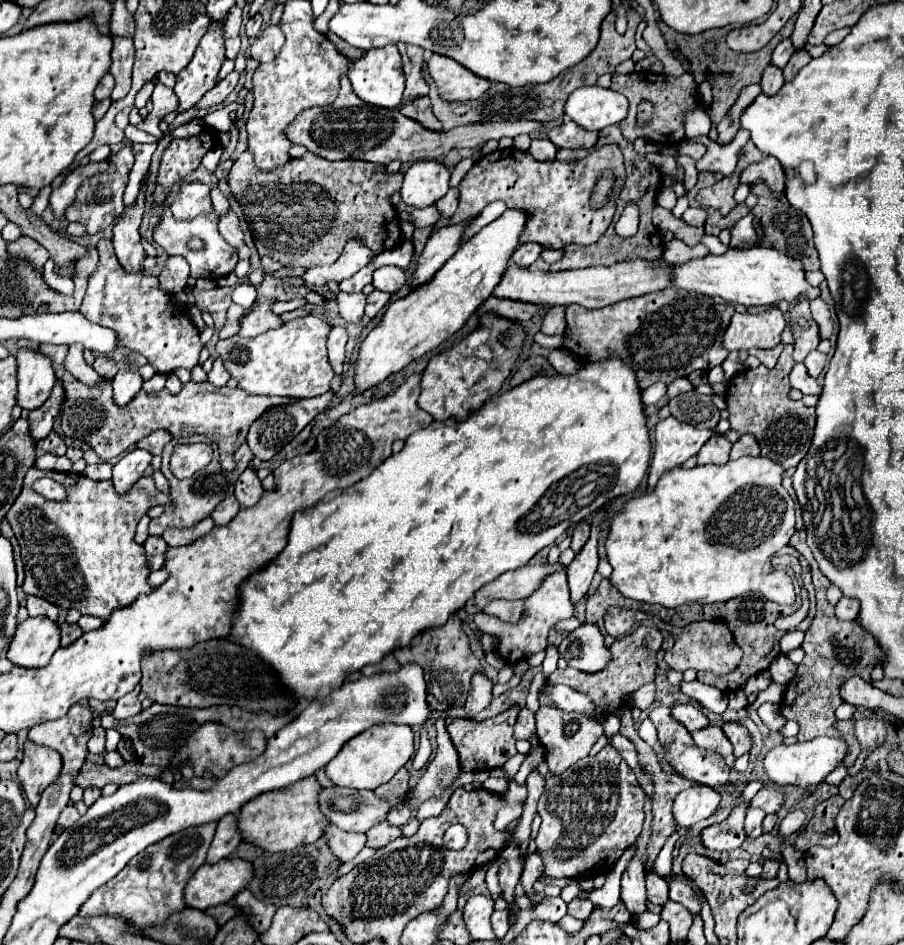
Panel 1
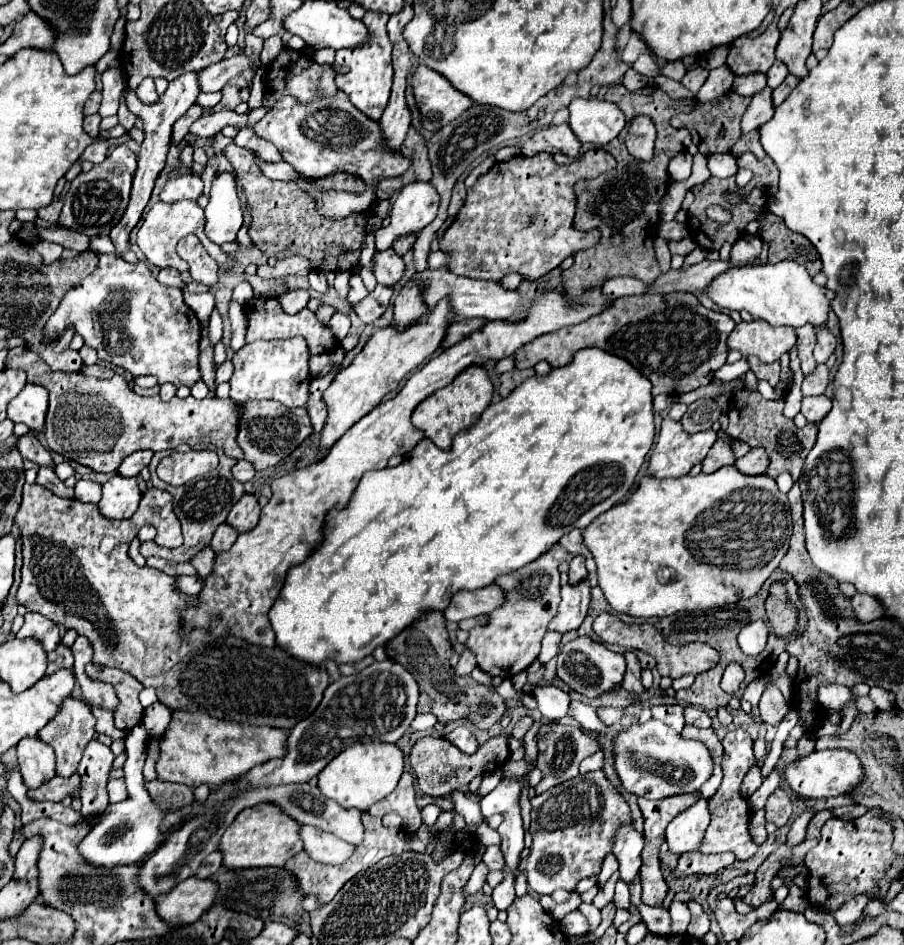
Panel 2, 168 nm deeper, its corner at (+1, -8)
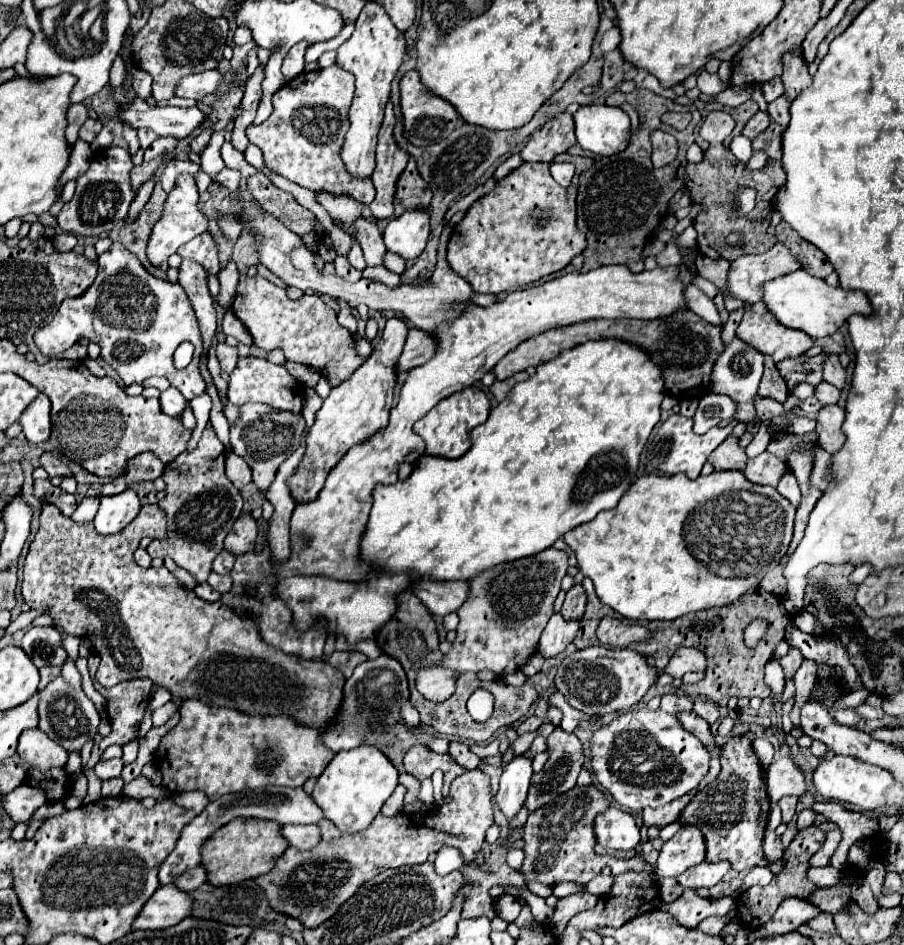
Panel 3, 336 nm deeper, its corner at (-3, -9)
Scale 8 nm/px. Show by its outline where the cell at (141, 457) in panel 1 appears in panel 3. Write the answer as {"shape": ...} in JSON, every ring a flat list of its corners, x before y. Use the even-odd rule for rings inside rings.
{"shape":[[124,490,114,496,100,498,100,510,94,518,94,526,100,534,116,534,128,526,140,512,140,498,134,490]]}

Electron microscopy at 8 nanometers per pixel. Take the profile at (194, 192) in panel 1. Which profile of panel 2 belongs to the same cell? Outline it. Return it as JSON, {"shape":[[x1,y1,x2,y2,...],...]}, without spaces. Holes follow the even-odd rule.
{"shape":[[194,173,188,175,174,175,166,181,160,191,162,201,180,201,180,197,188,197,196,201,202,193,202,179]]}

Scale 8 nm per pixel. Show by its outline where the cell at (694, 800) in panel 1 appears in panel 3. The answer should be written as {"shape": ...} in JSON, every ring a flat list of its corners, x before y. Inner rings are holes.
{"shape":[[684,826,672,840,668,840,662,846,656,864,658,878,678,876,686,868,700,864,704,858,706,858,706,846,702,830,698,830,698,826]]}

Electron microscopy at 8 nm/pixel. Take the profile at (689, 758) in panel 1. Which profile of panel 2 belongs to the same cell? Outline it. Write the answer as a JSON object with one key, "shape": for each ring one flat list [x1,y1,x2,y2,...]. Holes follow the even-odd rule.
{"shape":[[650,719,644,725,636,723,620,729,612,739,614,745,614,769,622,787,636,797,664,799,682,793,694,793,712,775,712,757,704,743,684,739,672,727,662,721]]}

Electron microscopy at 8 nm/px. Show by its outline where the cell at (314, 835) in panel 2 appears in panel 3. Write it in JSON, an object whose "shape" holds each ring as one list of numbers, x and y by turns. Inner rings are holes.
{"shape":[[316,824,282,826,282,834,290,842,290,846,296,846,300,850,312,850,320,844,320,828]]}

